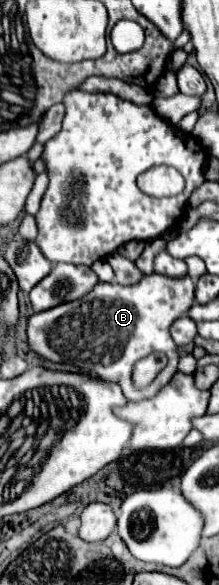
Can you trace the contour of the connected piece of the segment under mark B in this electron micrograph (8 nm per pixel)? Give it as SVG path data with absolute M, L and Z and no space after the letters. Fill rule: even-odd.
M151 273L151 275L143 275L139 283L135 285L119 285L119 283L97 283L95 289L91 293L87 293L83 299L71 301L71 303L61 303L59 307L47 309L43 313L33 313L29 317L29 325L27 325L27 335L29 335L29 343L31 349L35 353L39 353L41 357L53 361L53 363L65 363L65 365L75 365L81 371L91 371L93 375L97 375L103 381L111 381L117 383L123 391L123 395L129 401L139 401L139 399L147 399L151 395L155 395L177 371L177 345L173 343L173 339L169 337L169 327L175 319L179 319L181 315L187 313L187 309L193 305L195 301L195 281L191 281L189 275L185 275L183 279L179 277L165 277L159 273ZM151 353L165 353L169 363L165 369L161 369L161 373L155 377L155 383L151 383L145 389L139 389L133 385L133 365L151 355Z

